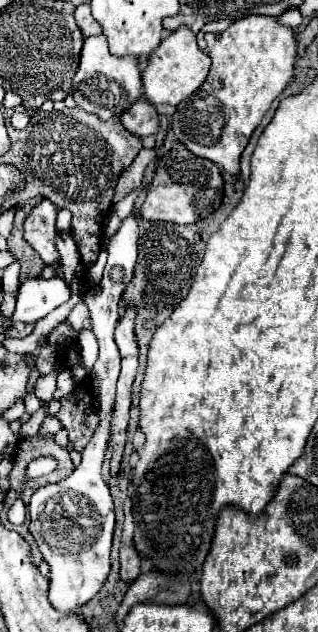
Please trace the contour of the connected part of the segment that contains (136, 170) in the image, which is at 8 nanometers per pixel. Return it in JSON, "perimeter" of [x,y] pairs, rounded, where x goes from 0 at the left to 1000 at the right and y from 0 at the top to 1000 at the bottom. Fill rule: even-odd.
{"perimeter":[[[447,234],[447,237],[434,241],[434,247],[428,247],[421,256],[415,256],[415,263],[396,266],[396,269],[377,275],[377,282],[371,282],[371,294],[365,294],[358,320],[384,316],[396,307],[409,307],[421,297],[434,297],[434,294],[447,291],[447,278],[453,278],[459,259],[465,259],[472,253],[484,253],[484,247],[491,247],[484,237],[459,237],[459,234]]]}

